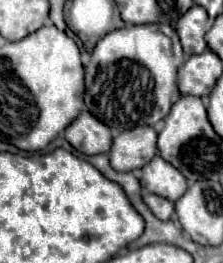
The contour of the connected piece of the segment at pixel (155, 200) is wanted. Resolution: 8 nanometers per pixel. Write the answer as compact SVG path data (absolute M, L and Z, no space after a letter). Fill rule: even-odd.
M143 194L143 200L159 220L169 220L175 212L175 204L167 198L161 198L161 196L155 196L155 194Z

